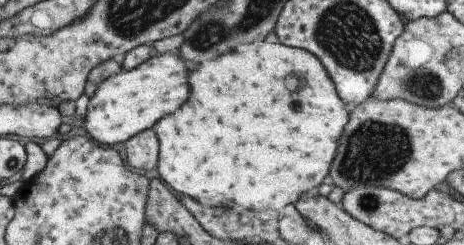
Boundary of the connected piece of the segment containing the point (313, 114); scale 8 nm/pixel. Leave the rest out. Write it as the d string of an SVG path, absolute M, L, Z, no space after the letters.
M264 40L244 43L228 50L226 54L220 54L216 58L200 62L196 68L188 72L188 102L184 102L178 110L159 118L152 126L158 141L157 170L160 178L167 187L178 194L192 198L200 206L205 208L231 208L237 207L243 210L276 211L277 208L293 204L306 192L315 190L327 176L334 153L343 133L344 125L348 120L348 114L344 110L344 102L336 94L335 86L332 86L331 78L320 66L313 54L308 51L283 45L282 43L268 43Z

